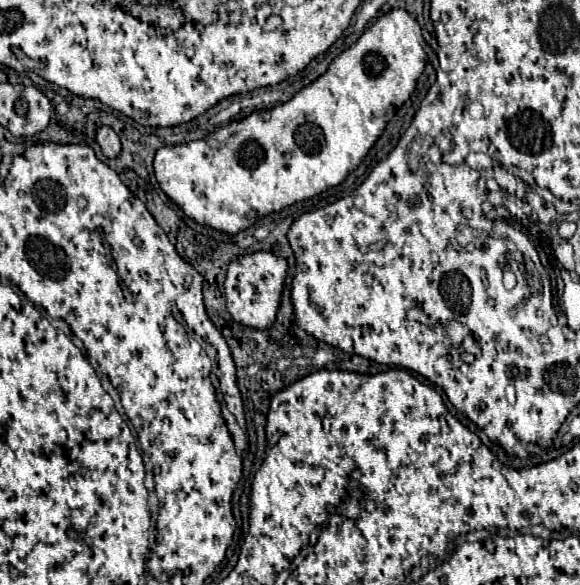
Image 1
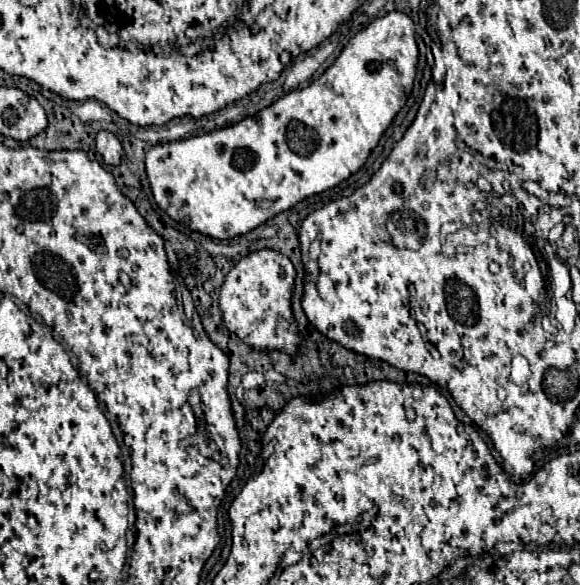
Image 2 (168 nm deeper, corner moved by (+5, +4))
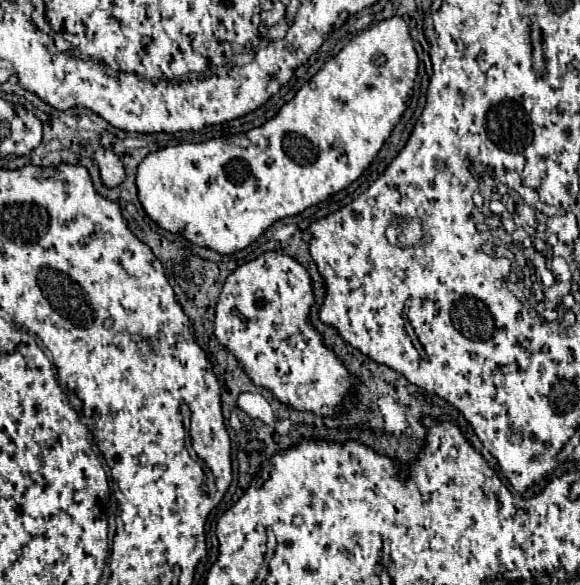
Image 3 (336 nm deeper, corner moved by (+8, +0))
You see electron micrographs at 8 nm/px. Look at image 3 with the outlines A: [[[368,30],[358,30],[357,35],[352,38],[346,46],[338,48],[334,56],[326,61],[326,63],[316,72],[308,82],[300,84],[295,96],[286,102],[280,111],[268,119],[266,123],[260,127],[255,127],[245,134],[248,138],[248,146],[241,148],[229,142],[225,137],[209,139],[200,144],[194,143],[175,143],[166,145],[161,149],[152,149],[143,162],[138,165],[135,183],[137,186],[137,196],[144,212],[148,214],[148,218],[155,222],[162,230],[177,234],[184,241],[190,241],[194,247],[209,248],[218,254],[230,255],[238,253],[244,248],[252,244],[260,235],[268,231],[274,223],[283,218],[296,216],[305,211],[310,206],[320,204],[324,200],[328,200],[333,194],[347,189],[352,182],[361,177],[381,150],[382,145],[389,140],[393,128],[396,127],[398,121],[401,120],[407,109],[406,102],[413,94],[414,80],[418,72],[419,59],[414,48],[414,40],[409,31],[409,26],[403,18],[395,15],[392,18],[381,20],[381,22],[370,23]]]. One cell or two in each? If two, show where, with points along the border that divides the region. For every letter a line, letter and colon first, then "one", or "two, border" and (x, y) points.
A: one

